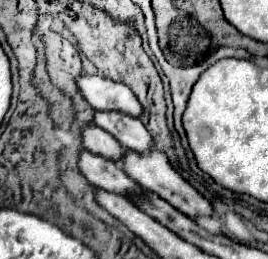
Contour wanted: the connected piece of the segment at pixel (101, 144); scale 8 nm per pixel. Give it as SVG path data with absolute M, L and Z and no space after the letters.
M91 125L83 131L83 147L91 153L99 153L105 159L121 163L121 157L125 155L125 149L111 137L107 131L99 129L97 125Z

